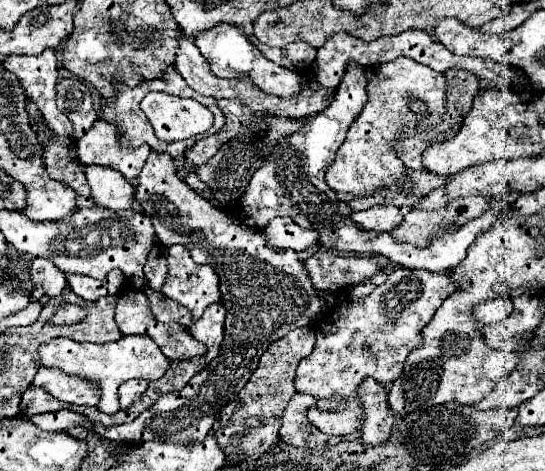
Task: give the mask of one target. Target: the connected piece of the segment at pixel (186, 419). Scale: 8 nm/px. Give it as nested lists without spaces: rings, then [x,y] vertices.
[[[150,153],[142,173],[136,177],[134,201],[142,207],[142,213],[152,219],[158,241],[166,247],[176,243],[186,245],[196,263],[208,263],[216,269],[222,303],[228,309],[226,333],[220,355],[196,373],[184,389],[160,397],[132,423],[110,429],[94,423],[94,429],[98,429],[100,437],[110,441],[168,441],[188,445],[188,441],[202,441],[208,435],[218,421],[220,409],[238,397],[272,341],[296,327],[306,327],[316,319],[326,305],[324,291],[318,291],[312,285],[310,273],[298,259],[298,253],[266,247],[260,231],[250,229],[240,219],[230,217],[202,197],[196,197],[196,193],[176,175],[170,155]]]

